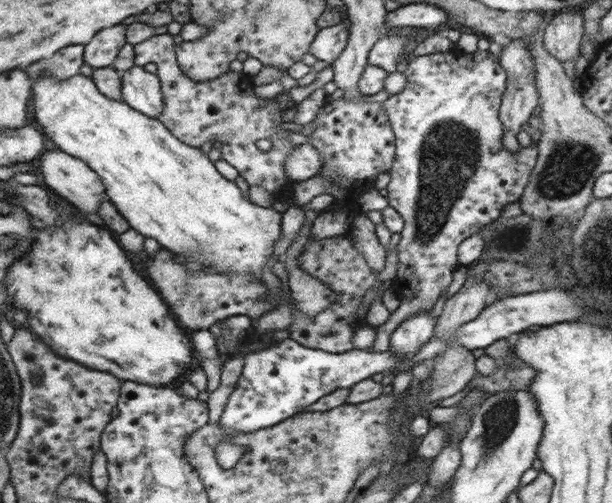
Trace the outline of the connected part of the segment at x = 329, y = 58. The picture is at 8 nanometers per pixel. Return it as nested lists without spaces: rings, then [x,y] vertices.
[[[343,22],[321,29],[311,43],[309,53],[317,60],[324,61],[330,65],[339,58],[346,49],[349,40],[349,30]]]

